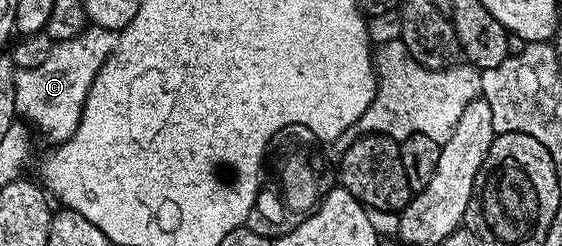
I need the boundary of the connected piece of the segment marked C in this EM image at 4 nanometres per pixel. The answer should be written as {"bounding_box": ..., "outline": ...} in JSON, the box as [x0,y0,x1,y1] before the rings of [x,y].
{"bounding_box":[16,26,118,145],"outline":[[[88,26],[79,36],[56,43],[51,49],[51,57],[41,66],[16,71],[16,113],[36,133],[44,132],[52,145],[73,138],[85,110],[89,86],[93,86],[93,78],[97,78],[118,41],[118,35],[112,29]]]}

